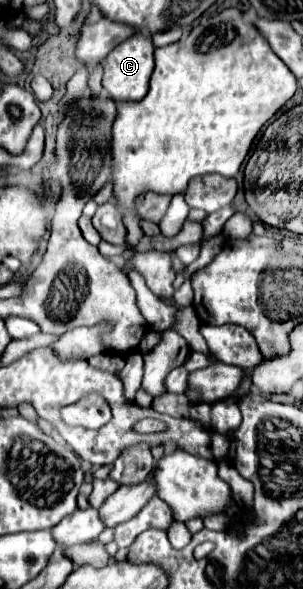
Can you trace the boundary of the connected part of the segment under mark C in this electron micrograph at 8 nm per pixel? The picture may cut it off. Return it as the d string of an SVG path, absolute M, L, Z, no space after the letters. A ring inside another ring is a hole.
M136 32L122 44L118 44L104 60L104 78L102 86L106 88L112 100L142 100L148 92L150 74L154 70L154 44L148 34Z

